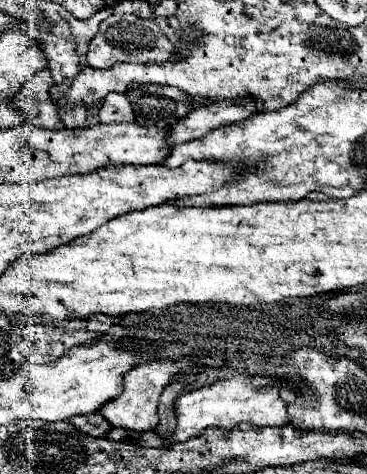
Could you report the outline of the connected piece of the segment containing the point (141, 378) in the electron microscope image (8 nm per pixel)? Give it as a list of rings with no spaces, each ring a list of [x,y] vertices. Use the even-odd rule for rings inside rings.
[[[181,358],[177,362],[167,360],[167,362],[145,362],[145,364],[133,366],[123,376],[123,392],[115,400],[109,400],[107,404],[103,404],[99,414],[111,424],[111,428],[127,428],[127,430],[135,430],[135,432],[153,430],[159,424],[157,404],[159,404],[159,396],[161,396],[163,388],[173,380],[175,374],[189,374],[195,364],[199,364],[199,362]]]

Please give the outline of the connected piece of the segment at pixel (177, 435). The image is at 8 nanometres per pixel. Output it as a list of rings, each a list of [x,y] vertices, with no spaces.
[[[255,376],[255,378],[231,378],[231,380],[219,380],[211,386],[191,390],[181,394],[175,400],[175,418],[177,428],[167,438],[169,442],[185,442],[197,434],[203,434],[205,428],[219,428],[223,432],[231,432],[241,422],[251,426],[277,426],[287,424],[287,412],[285,402],[279,398],[279,390],[273,384],[273,378],[269,376]]]

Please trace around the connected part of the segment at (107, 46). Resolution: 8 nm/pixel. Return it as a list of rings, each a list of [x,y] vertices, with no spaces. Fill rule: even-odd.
[[[109,16],[101,22],[101,30],[89,40],[87,64],[91,68],[111,68],[115,62],[165,62],[175,56],[173,44],[161,34],[157,24],[137,16]]]

